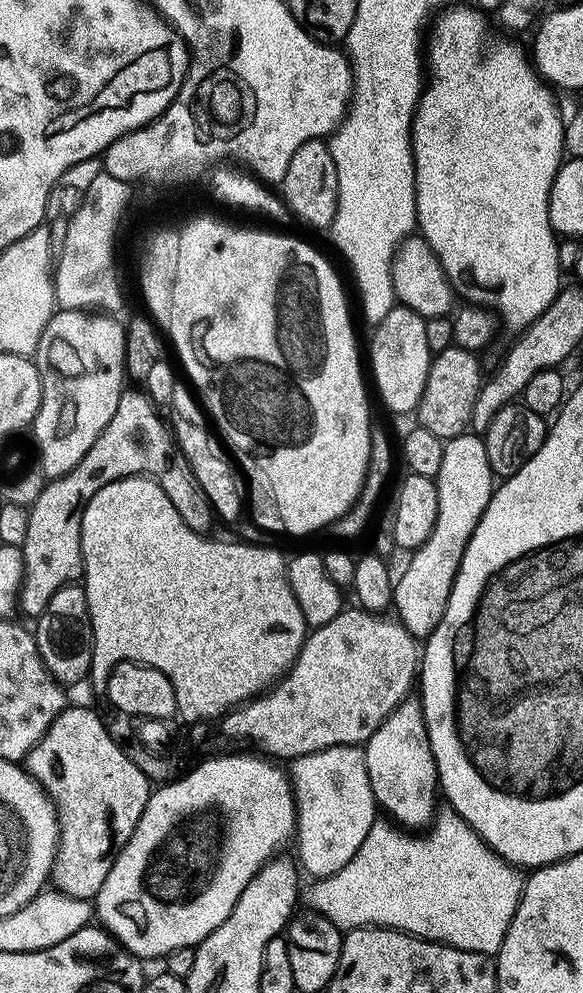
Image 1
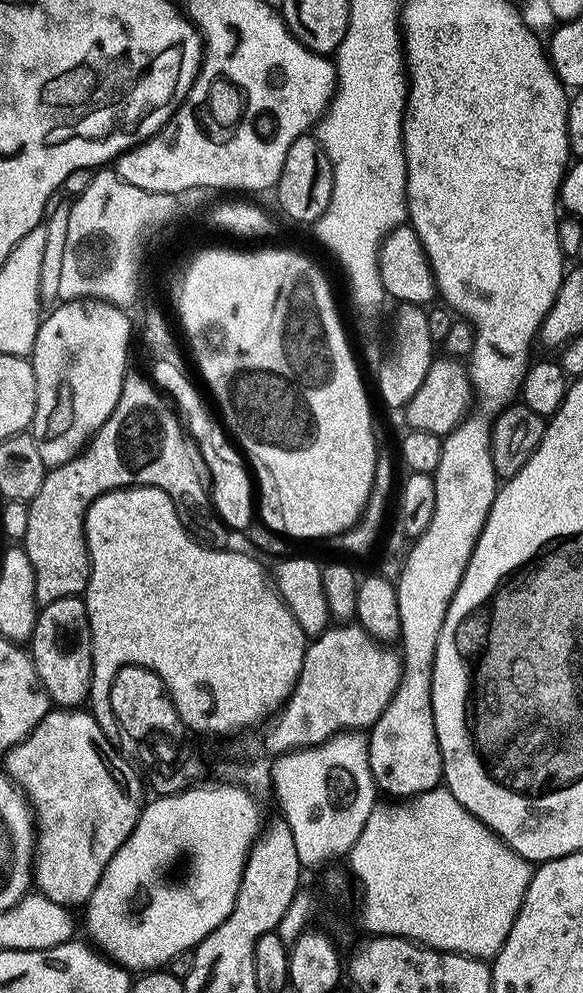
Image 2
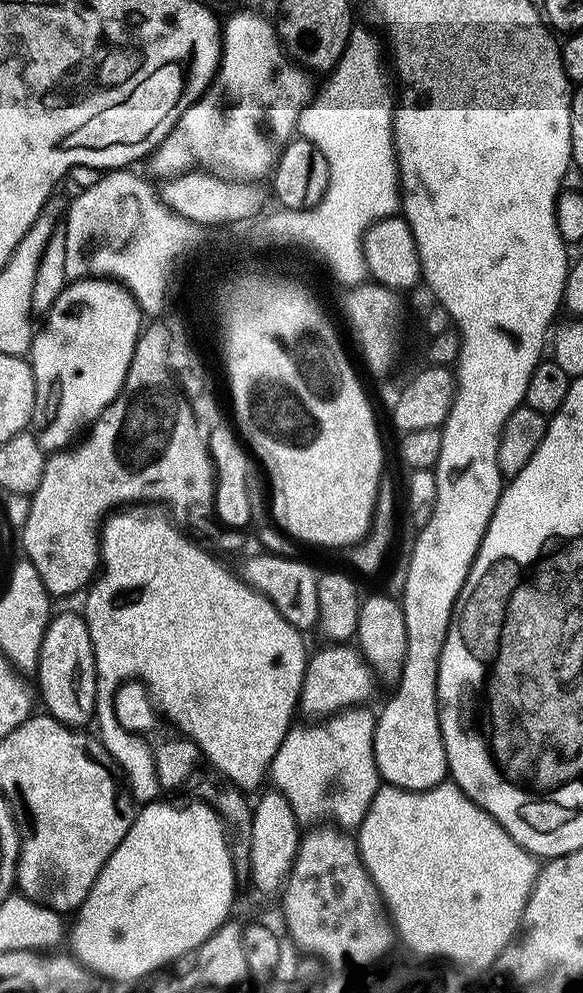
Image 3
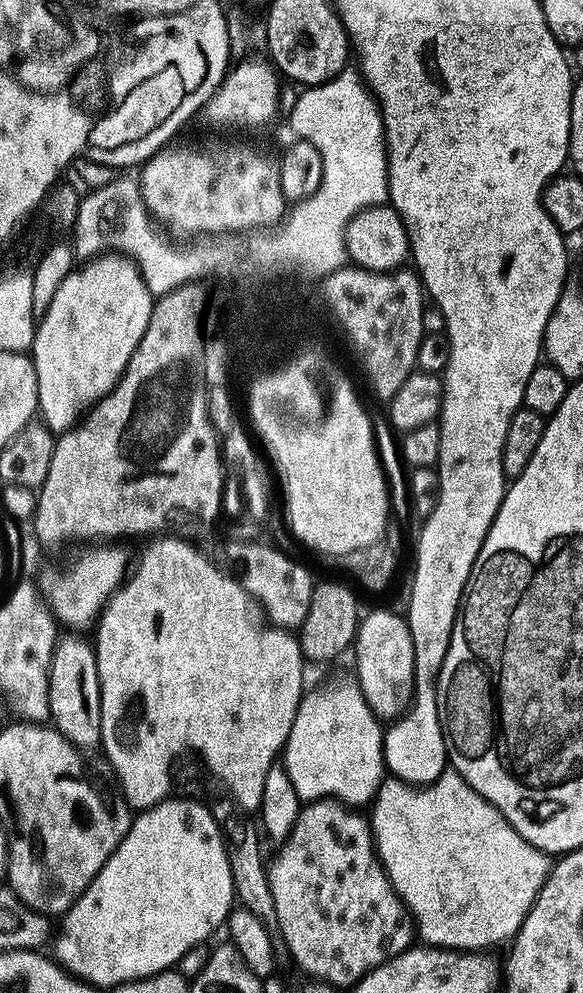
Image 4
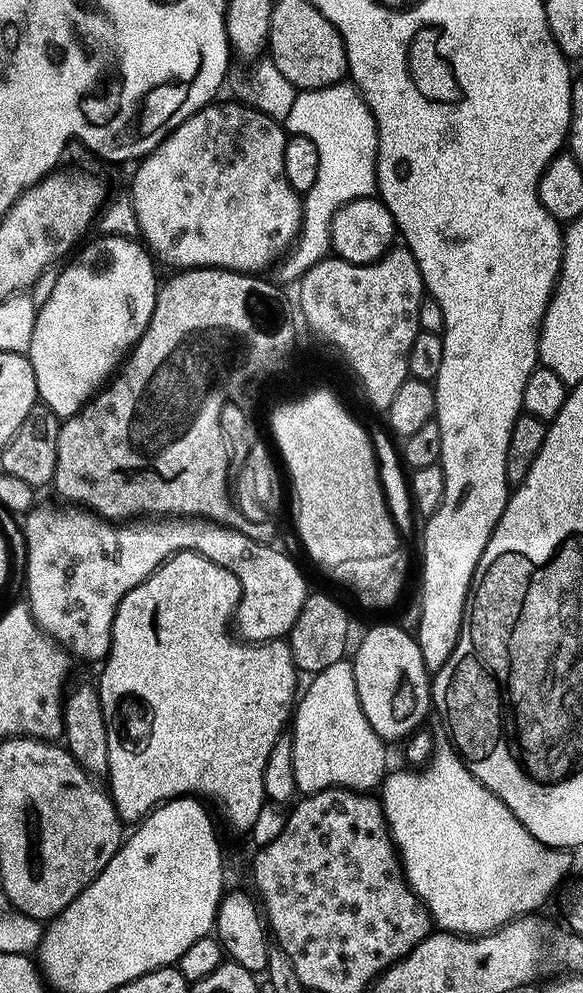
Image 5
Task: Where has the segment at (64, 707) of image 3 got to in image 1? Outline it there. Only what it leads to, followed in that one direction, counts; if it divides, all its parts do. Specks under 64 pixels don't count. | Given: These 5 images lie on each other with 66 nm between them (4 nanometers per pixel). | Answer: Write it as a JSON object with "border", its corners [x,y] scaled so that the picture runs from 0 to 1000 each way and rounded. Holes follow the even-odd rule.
{"border":[[[125,586],[106,590],[106,594],[86,602],[79,614],[60,621],[58,628],[65,659],[86,680],[105,691],[130,689],[136,685],[149,686],[158,675],[158,627],[142,587]]]}

